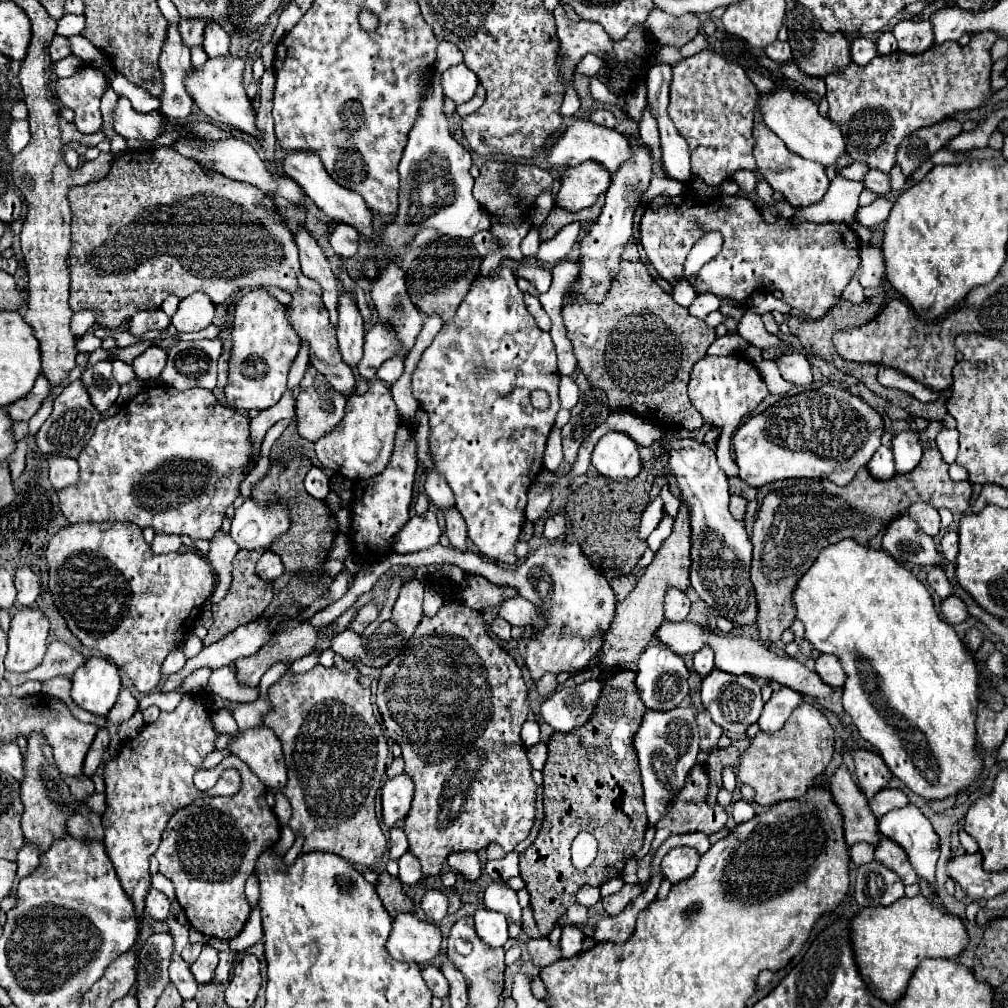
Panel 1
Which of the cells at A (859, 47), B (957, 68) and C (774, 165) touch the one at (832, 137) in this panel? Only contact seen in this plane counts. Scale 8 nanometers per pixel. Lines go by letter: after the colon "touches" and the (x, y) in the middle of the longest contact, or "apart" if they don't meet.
A: apart
B: touches (841, 132)
C: touches (788, 147)

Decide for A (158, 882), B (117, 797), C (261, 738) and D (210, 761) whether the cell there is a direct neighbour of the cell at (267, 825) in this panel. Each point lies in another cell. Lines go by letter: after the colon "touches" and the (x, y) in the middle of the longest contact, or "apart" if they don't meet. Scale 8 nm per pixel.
A: touches (171, 883)
B: touches (172, 817)
C: touches (250, 770)
D: touches (217, 764)

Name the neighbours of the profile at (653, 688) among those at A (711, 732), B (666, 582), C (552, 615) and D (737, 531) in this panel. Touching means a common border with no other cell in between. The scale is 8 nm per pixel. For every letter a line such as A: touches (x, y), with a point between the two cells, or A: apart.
A: apart
B: touches (642, 651)
C: apart
D: apart

